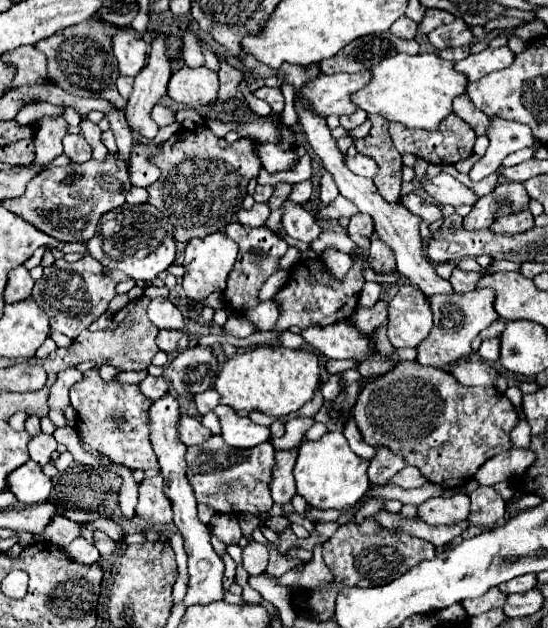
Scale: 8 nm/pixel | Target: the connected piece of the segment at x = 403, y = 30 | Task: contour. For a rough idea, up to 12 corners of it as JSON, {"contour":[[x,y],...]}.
{"contour":[[401,17],[391,33],[401,39],[415,39],[417,23]]}

